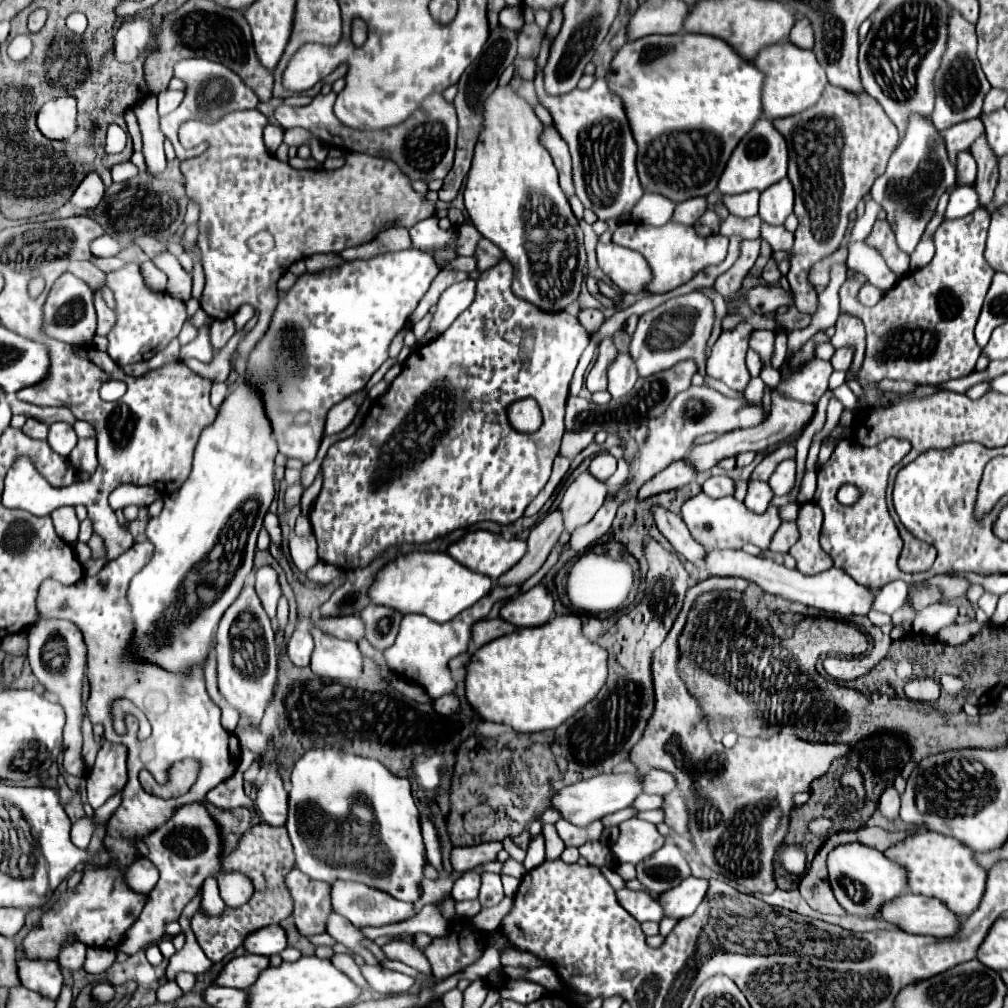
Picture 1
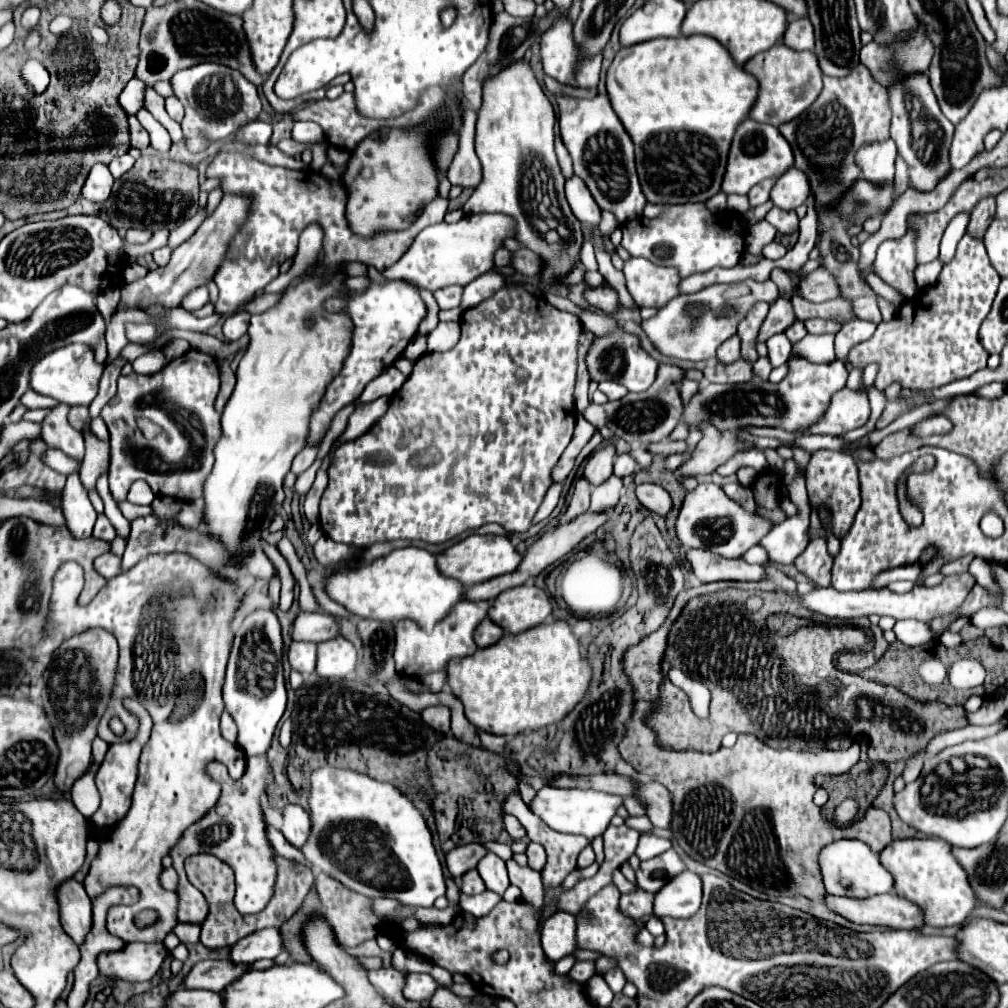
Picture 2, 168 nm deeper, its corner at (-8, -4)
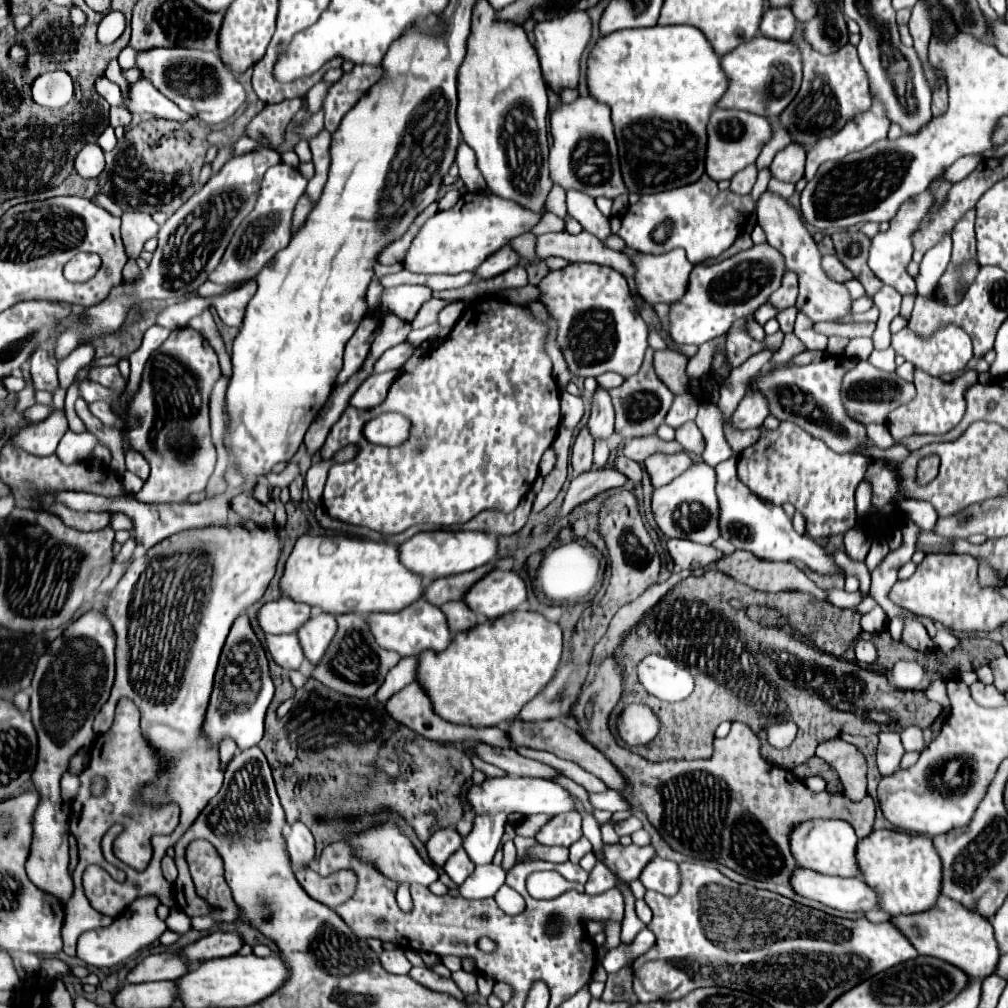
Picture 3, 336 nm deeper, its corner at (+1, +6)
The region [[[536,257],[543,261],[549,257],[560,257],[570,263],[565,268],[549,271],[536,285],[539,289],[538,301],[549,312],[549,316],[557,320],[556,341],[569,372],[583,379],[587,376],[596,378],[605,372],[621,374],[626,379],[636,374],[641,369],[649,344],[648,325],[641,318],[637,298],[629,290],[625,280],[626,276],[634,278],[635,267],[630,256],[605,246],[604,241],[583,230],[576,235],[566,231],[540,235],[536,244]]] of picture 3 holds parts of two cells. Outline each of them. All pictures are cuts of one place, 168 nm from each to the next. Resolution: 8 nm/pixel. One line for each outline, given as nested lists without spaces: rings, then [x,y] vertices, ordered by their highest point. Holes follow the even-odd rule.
[[[585,230],[576,235],[566,231],[540,235],[536,244],[536,257],[543,261],[549,257],[560,257],[569,263],[588,262],[610,266],[623,276],[632,279],[635,273],[630,256],[605,246],[604,241]]]
[[[571,262],[567,264],[565,268],[560,268],[559,270],[549,271],[547,276],[543,277],[539,284],[536,285],[539,289],[538,301],[543,304],[545,310],[549,312],[549,316],[557,320],[557,345],[559,346],[559,351],[563,355],[564,362],[567,363],[568,370],[572,375],[579,376],[580,378],[587,378],[587,376],[593,376],[596,378],[600,374],[605,374],[605,372],[614,372],[621,374],[624,378],[629,378],[629,376],[636,374],[644,360],[648,344],[648,325],[644,322],[643,318],[640,316],[641,308],[636,304],[637,298],[629,290],[628,282],[625,280],[626,276],[620,274],[619,271],[610,268],[610,266],[603,266],[601,264],[594,264],[588,262]]]

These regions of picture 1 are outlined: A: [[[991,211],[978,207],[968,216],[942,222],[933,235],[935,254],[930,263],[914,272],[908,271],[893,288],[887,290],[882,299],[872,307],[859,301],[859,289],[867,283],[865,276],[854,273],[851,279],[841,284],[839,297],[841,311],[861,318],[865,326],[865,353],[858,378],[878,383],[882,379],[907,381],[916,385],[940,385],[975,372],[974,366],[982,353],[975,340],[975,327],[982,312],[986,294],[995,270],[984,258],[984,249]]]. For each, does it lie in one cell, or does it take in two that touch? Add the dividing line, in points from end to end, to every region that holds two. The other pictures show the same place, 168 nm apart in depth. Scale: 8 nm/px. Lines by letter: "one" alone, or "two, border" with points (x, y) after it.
A: one

